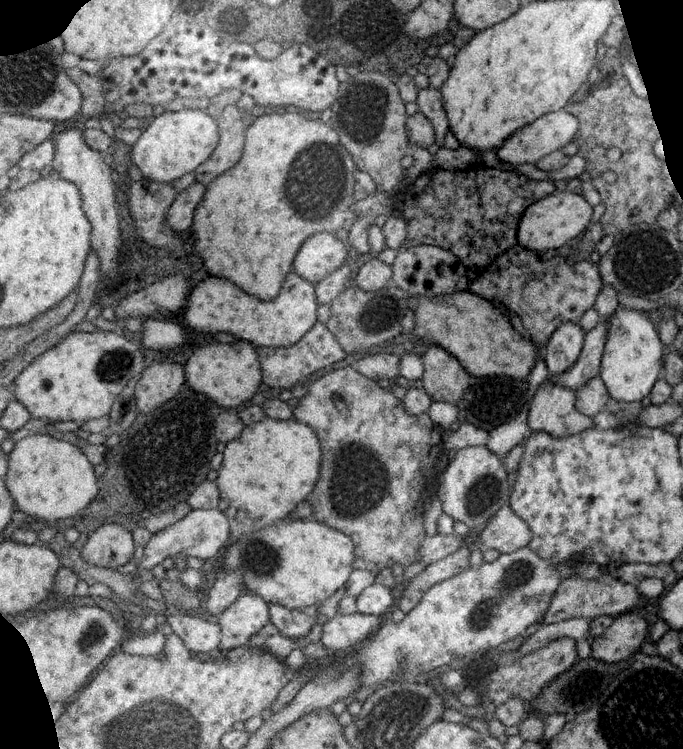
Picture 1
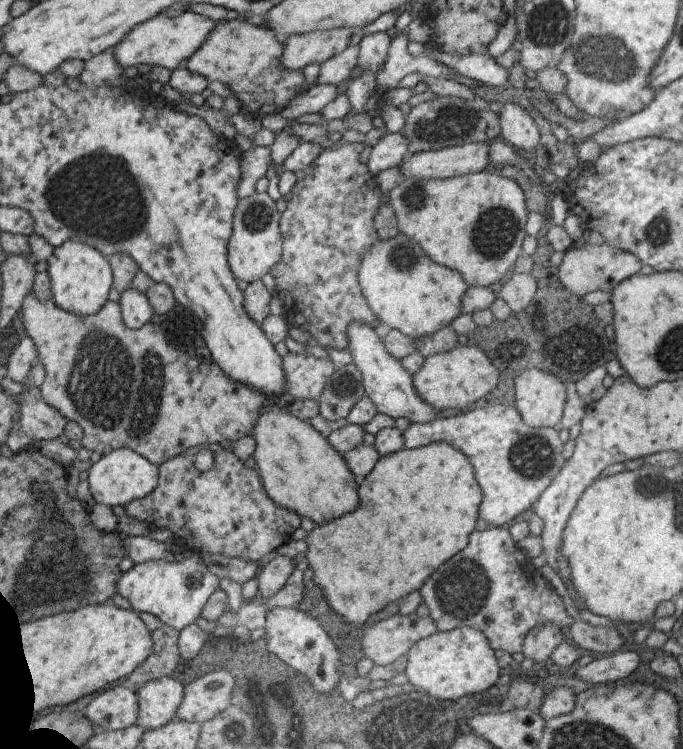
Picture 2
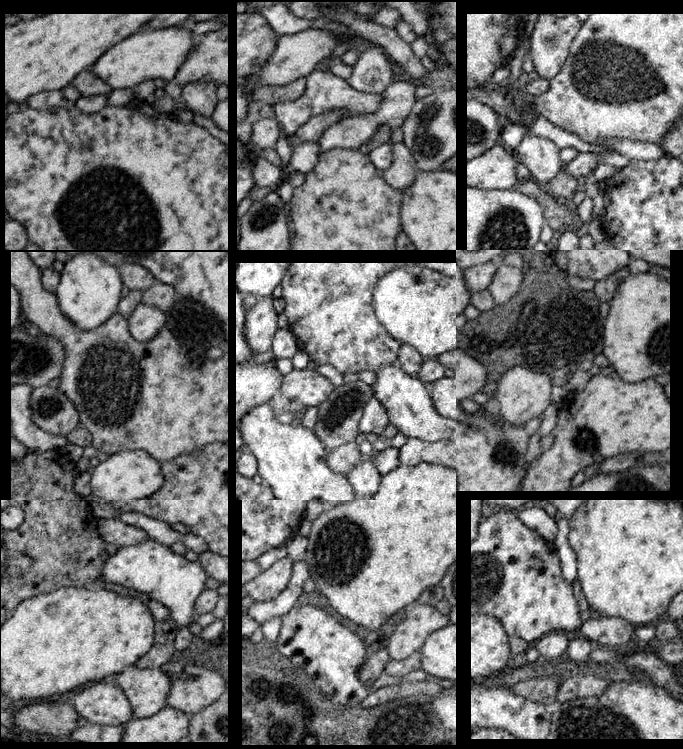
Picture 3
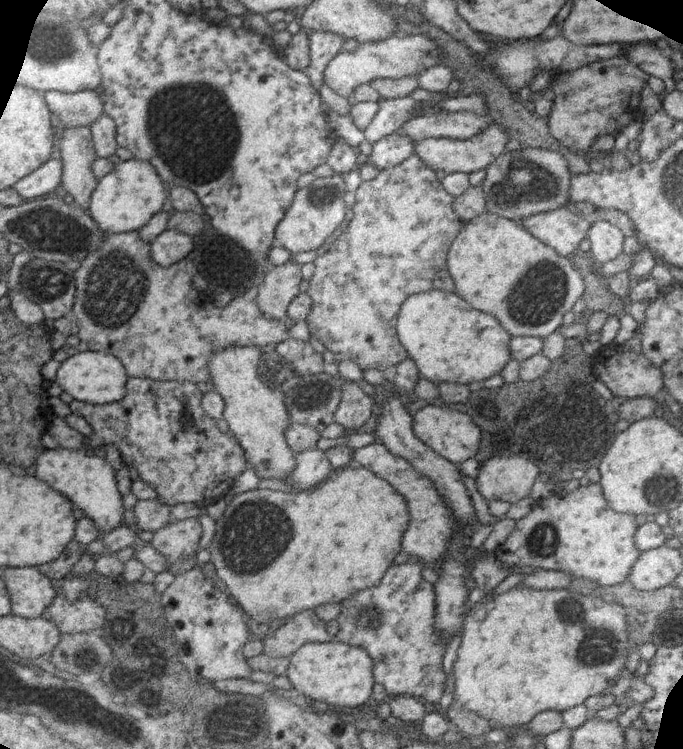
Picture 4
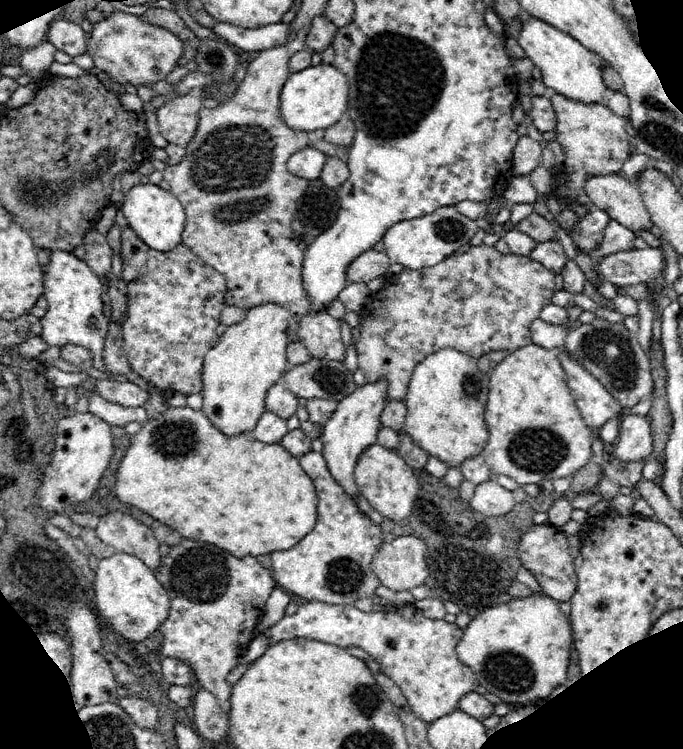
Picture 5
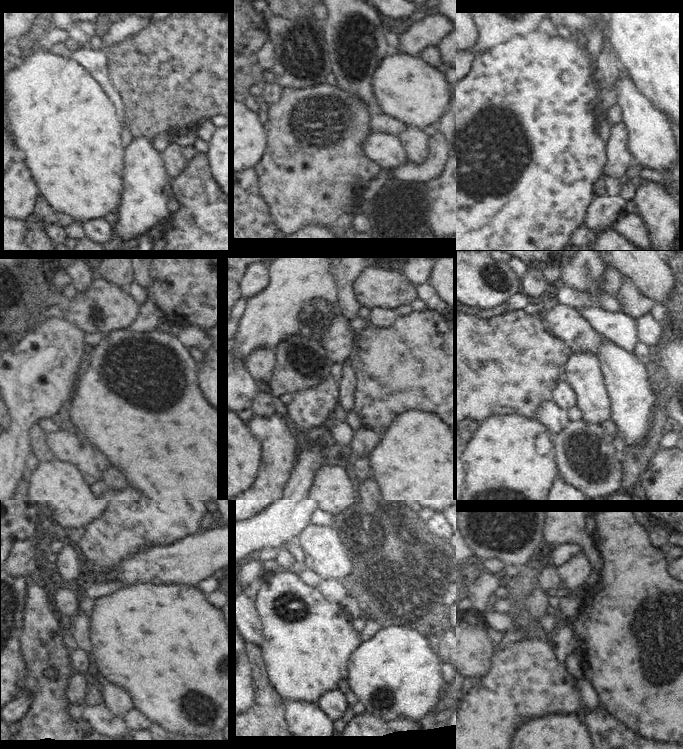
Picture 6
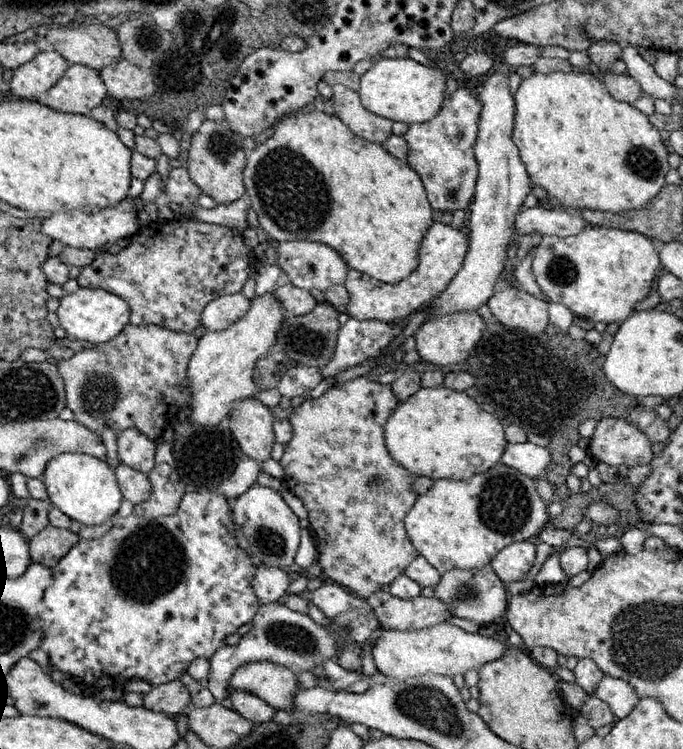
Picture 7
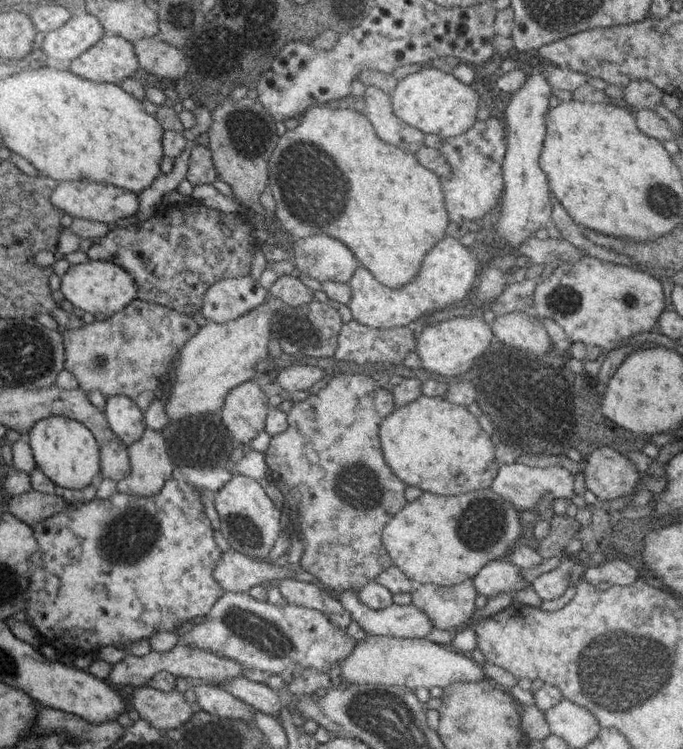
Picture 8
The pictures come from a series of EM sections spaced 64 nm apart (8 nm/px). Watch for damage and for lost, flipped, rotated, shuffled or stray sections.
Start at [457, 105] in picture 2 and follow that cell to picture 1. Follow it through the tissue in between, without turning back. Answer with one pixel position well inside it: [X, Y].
[293, 624]

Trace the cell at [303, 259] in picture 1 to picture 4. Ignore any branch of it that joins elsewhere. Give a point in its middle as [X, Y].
[312, 466]

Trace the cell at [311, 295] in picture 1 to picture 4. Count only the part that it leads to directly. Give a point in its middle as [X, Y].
[431, 527]

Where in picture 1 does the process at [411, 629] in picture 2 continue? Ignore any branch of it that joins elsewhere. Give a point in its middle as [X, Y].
[231, 130]

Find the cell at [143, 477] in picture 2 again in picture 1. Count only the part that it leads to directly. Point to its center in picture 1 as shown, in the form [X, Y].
[551, 221]

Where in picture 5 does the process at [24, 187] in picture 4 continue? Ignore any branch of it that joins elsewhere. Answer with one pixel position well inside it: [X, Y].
[271, 37]

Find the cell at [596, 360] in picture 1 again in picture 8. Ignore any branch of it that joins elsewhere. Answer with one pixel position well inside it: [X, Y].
[18, 408]

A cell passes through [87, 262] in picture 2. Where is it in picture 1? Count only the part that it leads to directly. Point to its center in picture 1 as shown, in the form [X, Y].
[632, 361]

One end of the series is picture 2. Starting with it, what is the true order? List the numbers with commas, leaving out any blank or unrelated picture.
2, 5, 3, 4, 6, 7, 8, 1

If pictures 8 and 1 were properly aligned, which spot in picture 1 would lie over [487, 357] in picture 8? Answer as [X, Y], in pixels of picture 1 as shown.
[197, 400]

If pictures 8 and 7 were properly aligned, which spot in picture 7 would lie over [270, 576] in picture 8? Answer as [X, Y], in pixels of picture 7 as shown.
[295, 584]

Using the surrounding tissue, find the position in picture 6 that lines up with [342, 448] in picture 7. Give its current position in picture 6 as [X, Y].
[411, 370]

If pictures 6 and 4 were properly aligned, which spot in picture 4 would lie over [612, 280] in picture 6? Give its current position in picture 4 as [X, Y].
[372, 90]

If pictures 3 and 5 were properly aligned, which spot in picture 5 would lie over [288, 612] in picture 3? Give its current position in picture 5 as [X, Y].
[94, 416]

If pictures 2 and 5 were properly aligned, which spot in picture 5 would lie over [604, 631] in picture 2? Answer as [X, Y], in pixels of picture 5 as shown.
[221, 721]

